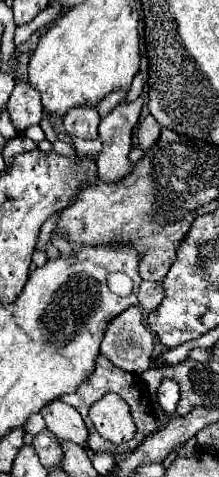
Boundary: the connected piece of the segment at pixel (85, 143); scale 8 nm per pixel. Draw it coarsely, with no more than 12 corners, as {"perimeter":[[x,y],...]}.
{"perimeter":[[72,136],[77,155],[100,153],[100,138],[84,140]]}

